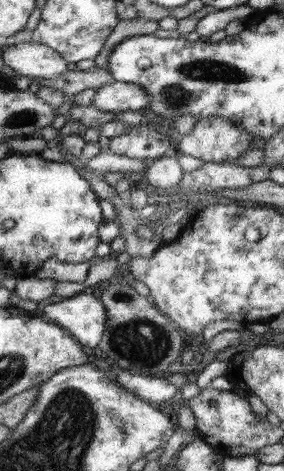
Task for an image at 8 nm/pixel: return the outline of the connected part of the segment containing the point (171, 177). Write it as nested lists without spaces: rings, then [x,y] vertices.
[[[179,154],[166,155],[150,161],[147,169],[139,178],[142,182],[148,182],[153,187],[168,189],[177,187],[184,175],[182,167],[178,163]]]

